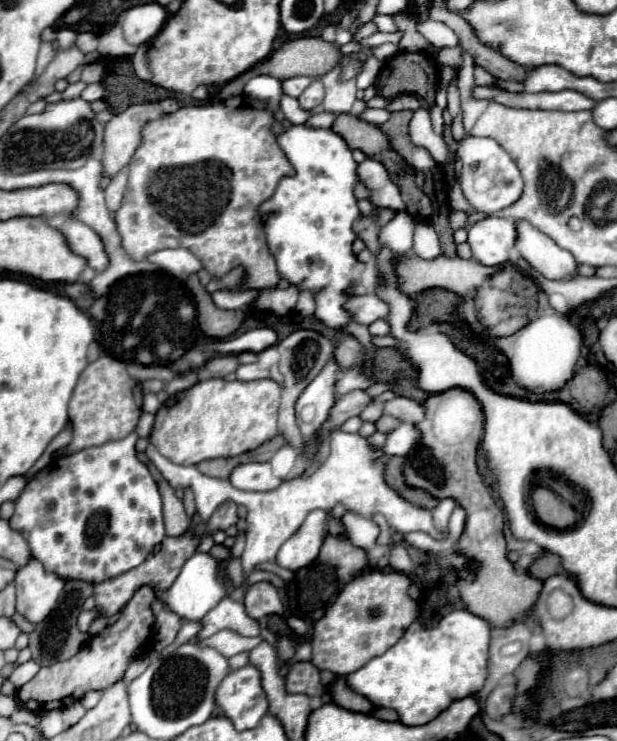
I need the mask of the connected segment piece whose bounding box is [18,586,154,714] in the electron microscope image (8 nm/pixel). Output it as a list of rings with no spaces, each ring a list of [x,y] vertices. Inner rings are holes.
[[[142,586],[122,608],[120,618],[114,624],[106,626],[100,634],[92,636],[80,648],[78,654],[74,654],[70,660],[42,666],[40,672],[30,682],[18,688],[18,700],[24,704],[24,708],[36,714],[44,714],[48,710],[64,708],[80,700],[90,690],[104,690],[112,686],[116,680],[120,680],[130,664],[130,656],[136,654],[136,650],[140,650],[142,646],[150,644],[152,626],[154,626],[154,614],[150,610],[152,600],[154,600],[154,590],[150,586]]]

